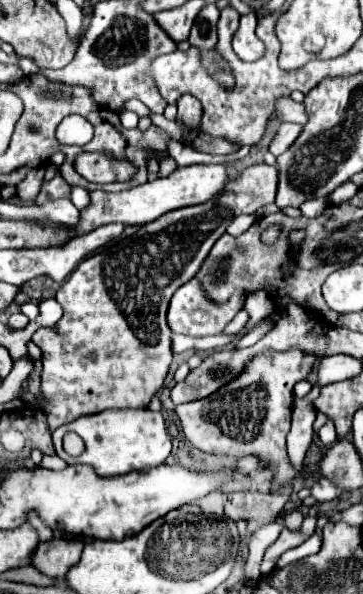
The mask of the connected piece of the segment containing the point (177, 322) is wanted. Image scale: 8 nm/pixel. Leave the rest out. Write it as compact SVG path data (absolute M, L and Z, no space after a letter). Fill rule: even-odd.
M191 279L189 283L185 283L183 287L179 287L169 303L169 311L167 311L167 323L171 327L173 333L183 333L183 335L193 335L193 337L205 337L205 335L221 335L221 331L225 329L225 325L243 309L243 299L245 295L241 291L237 291L227 303L213 303L211 299L205 297L201 283L197 279Z

